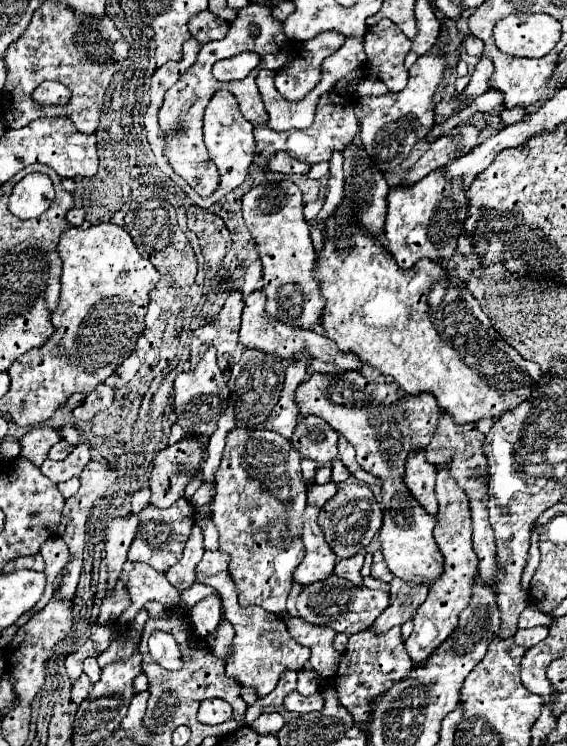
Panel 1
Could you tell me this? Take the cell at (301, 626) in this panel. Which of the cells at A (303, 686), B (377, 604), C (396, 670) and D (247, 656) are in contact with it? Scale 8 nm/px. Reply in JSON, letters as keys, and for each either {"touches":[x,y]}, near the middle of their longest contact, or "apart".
{"A":{"touches":[312,669]},"B":{"touches":[317,625]},"C":{"touches":[338,666]},"D":{"touches":[296,641]}}

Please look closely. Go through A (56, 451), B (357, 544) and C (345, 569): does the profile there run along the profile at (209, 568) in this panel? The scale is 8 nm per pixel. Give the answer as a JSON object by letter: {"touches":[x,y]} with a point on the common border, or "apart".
{"A":"apart","B":"apart","C":"apart"}

